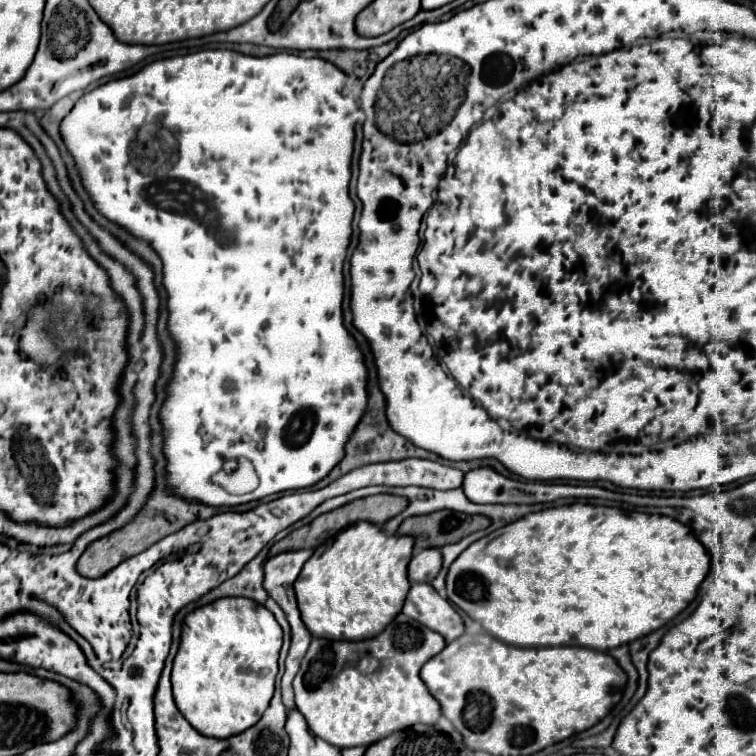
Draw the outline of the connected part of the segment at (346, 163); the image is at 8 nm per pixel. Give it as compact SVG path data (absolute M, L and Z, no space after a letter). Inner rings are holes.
M206 49L184 57L154 61L132 77L114 79L106 85L96 87L74 105L74 109L64 117L60 125L66 147L80 167L84 187L94 199L96 209L110 221L126 227L132 235L152 243L164 263L164 287L168 291L170 311L168 329L178 343L178 361L174 369L174 379L168 385L168 399L162 407L160 419L166 437L164 453L168 459L168 483L172 491L184 499L200 501L214 507L234 507L264 499L274 493L314 485L340 461L340 455L344 455L344 439L348 439L348 431L356 427L360 415L364 415L364 407L368 407L364 357L362 351L356 347L352 335L344 329L340 307L344 295L342 265L350 243L354 217L354 203L348 195L348 183L354 125L358 117L360 107L358 99L348 89L348 77L328 61L306 59L284 51L268 57L250 57L236 51ZM240 457L250 459L260 483L252 493L230 495L228 491L224 491L222 485L214 483L212 477L218 471L232 473L234 469L238 469Z

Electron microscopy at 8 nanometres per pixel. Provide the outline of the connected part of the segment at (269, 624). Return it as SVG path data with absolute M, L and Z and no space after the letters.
M224 597L186 615L182 625L182 643L172 669L172 693L184 719L206 737L228 739L252 727L266 711L274 695L274 659L282 647L282 629L274 615L252 599Z

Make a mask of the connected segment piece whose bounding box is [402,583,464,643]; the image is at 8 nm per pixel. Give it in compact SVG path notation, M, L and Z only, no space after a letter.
M412 583L404 601L404 615L440 633L448 643L464 635L464 621L450 601L440 597L430 583Z

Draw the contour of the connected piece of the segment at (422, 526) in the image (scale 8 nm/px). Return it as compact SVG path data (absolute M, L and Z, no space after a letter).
M434 511L422 517L406 519L396 535L412 535L414 551L422 551L428 547L444 547L448 543L458 543L466 535L486 529L490 525L488 517L482 515L464 515L454 511Z

